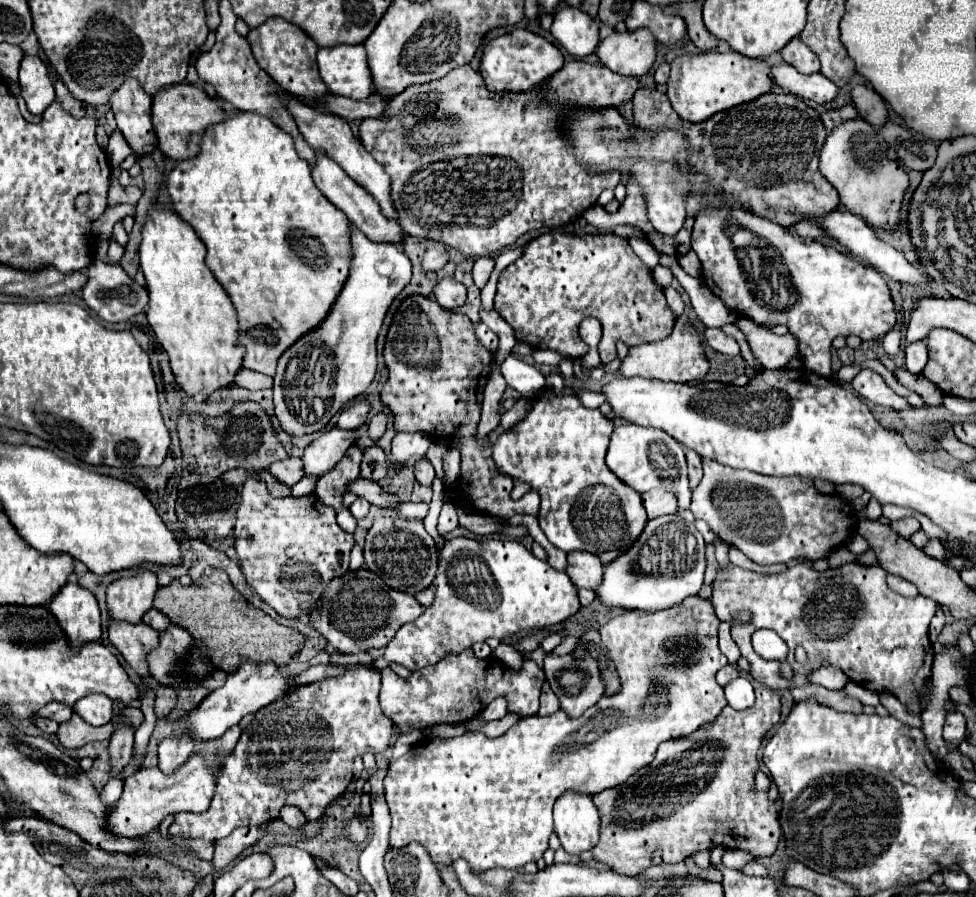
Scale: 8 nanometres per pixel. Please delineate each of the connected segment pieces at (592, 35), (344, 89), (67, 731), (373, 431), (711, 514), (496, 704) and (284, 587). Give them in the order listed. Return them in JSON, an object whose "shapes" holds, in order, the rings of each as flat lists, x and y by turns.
{"shapes":[[[564,6,554,14,550,32,576,58,596,52,600,42,598,22,572,6]],[[362,44,320,48,318,68,324,84,336,96,364,100,374,92,372,74,366,60,366,48]],[[76,712,72,714,72,718,68,722,62,722,56,736,60,740,60,744,64,748,80,748,88,742,96,742,96,740,110,740,114,734,116,726,108,723,106,726,90,726,86,720,82,720]],[[376,414,376,416,372,416,372,420,370,420,370,424,368,424,368,436,372,438,372,440,378,440,384,432,386,432,386,414]],[[704,458,704,478,698,488,692,492,690,510,696,518,708,522,708,526,716,532,716,536,728,546,736,546,742,550,752,562,766,564,788,564,790,560,810,558,820,560,828,558,834,548,842,548,856,534,856,510,852,504,838,494,820,494,812,480,804,480,800,476,762,476,750,470,734,470,730,466,718,464,714,460]],[[496,698,496,700,480,714,480,718,482,718,482,722,492,722,492,720,502,718,506,712,508,712,508,710,506,710,506,704,504,704,504,698]],[[250,476,242,488,242,502,238,506,236,516,238,520,234,528,234,548,240,558,242,572,248,584,252,584,254,592,284,618,310,616,312,610,316,610,316,602,320,600,330,580,348,572,354,538,352,534,340,530,340,526,336,524,336,512,332,512,332,508,328,508,316,494,300,498,274,498,270,496,266,484,258,476]]]}

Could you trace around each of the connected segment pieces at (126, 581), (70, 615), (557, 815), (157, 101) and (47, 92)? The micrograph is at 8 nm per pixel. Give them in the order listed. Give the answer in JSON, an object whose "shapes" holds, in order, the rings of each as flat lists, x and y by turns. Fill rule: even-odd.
{"shapes":[[[142,572,132,578,120,578,106,590,108,612,116,622,140,624,142,616,152,608,158,580,154,572]],[[68,582,50,602,48,610,58,620,62,632,68,638,68,644,72,644,72,650,80,650,84,644,100,640,102,628,98,602,86,588]],[[566,792,554,804,554,832,568,854,582,854,598,844,600,818,590,796]],[[176,84,172,88,162,88,152,98,152,122,158,134,158,148,172,160,190,160,200,152,202,134,208,126,226,120,224,108,210,98,202,88,194,84]],[[24,56,20,62,20,88,30,114,42,114,54,102,54,86,46,64,38,56]]]}

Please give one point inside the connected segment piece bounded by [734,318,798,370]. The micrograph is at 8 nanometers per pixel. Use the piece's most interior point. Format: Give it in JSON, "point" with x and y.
{"point":[772,351]}

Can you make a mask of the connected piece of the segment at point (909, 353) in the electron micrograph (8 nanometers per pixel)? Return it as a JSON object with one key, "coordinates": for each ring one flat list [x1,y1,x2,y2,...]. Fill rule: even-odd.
{"coordinates":[[918,340,912,344,906,344,906,368,912,374,920,374,924,370,924,364,928,362,928,346,926,340]]}

